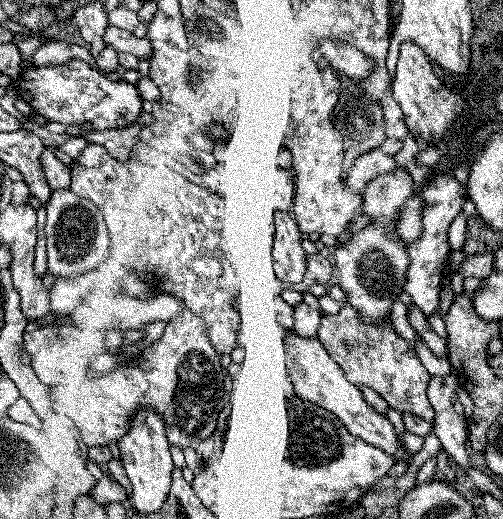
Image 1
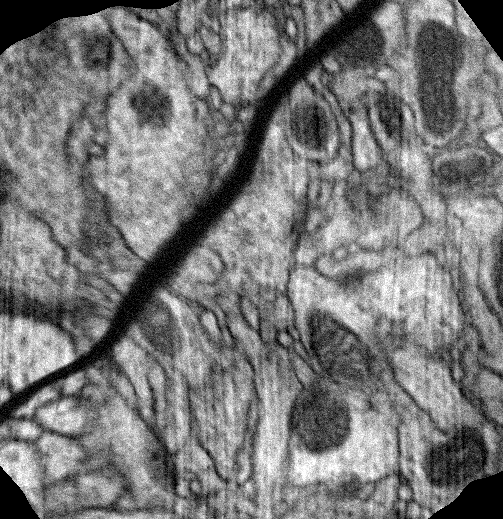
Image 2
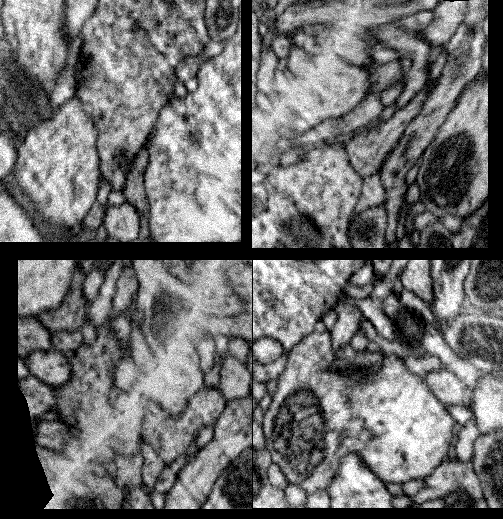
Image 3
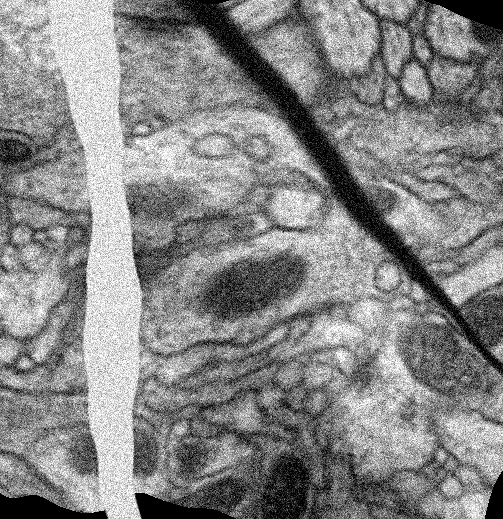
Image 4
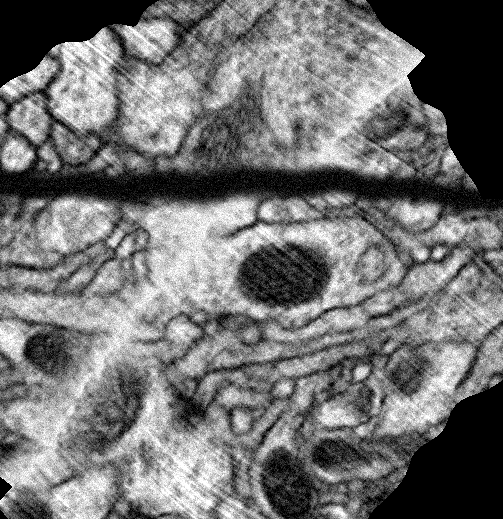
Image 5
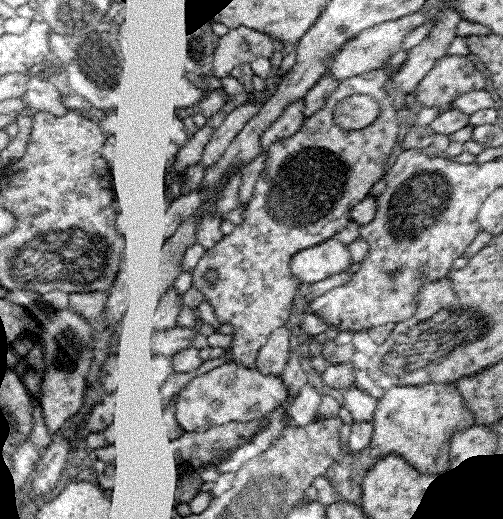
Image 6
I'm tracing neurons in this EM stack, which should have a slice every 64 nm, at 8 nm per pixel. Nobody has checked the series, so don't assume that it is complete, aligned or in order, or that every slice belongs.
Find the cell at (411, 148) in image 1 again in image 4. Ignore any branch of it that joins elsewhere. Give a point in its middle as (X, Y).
(342, 133)

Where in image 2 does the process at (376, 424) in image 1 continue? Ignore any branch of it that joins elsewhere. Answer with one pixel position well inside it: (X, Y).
(277, 385)

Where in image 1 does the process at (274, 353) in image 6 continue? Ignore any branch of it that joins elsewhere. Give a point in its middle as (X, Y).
(288, 259)

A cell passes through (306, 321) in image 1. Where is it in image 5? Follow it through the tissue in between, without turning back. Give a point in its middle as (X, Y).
(107, 278)

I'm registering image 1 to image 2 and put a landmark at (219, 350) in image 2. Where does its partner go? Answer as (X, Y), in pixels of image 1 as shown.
(344, 326)

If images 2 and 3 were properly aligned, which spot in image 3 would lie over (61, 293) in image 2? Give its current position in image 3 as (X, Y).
(69, 206)

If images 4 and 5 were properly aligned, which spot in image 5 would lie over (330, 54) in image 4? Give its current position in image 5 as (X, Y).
(113, 110)

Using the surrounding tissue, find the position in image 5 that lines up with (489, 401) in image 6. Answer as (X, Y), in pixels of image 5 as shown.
(200, 45)

